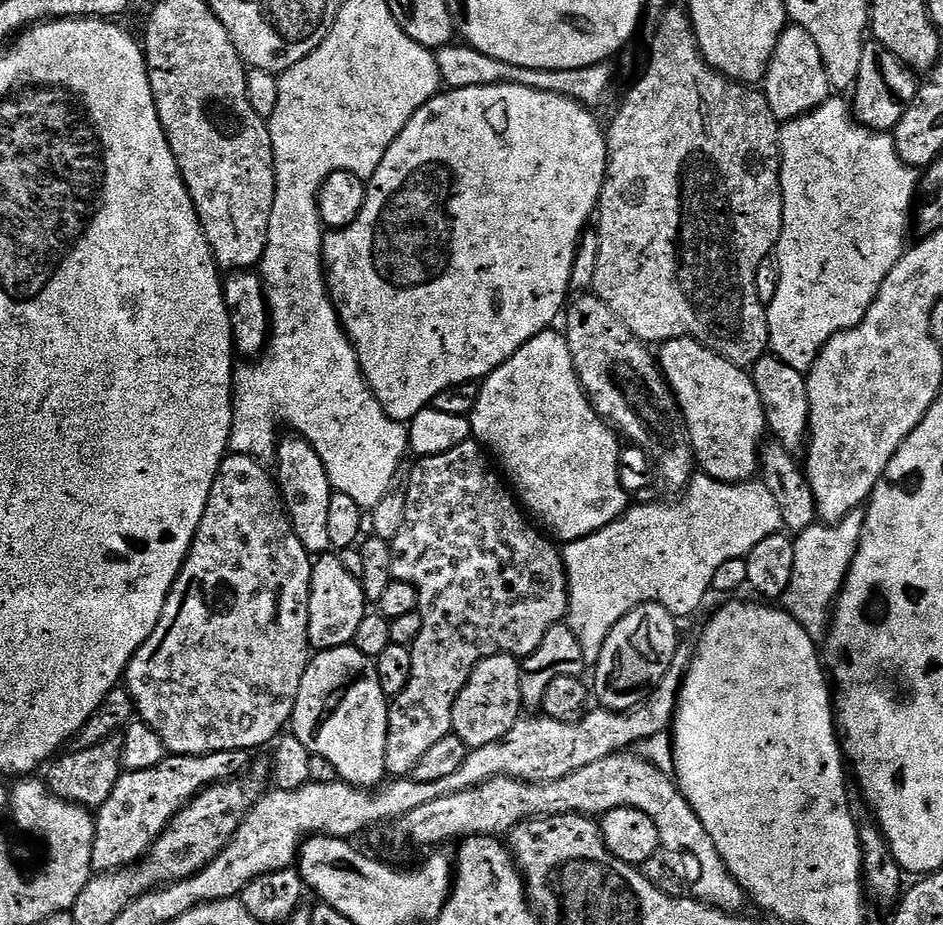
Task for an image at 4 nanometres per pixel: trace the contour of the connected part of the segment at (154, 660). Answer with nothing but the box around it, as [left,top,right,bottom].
[126,454,314,756]

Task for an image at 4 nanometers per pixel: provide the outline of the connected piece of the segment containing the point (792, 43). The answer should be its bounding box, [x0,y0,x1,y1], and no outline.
[762,26,830,122]

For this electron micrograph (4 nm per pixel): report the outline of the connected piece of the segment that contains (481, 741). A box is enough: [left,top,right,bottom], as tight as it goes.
[452,654,522,749]

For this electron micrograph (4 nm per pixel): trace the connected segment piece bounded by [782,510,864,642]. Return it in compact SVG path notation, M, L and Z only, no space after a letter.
M857 510L836 524L823 522L812 524L805 532L795 537L794 578L790 578L790 586L784 591L782 607L817 642L825 639L830 627L836 597L839 596L844 580L848 577L848 567L856 557L863 529L864 512Z

